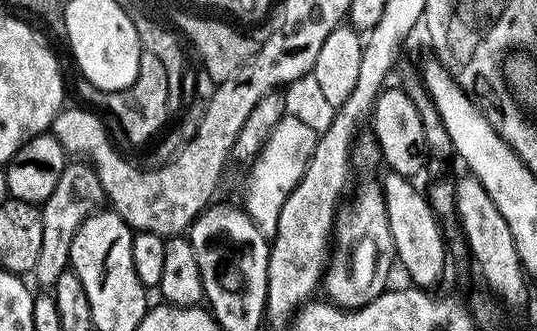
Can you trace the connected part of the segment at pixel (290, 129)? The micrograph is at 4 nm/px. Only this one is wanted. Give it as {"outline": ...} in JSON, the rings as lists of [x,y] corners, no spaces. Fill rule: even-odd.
{"outline":[[[285,115],[267,138],[266,144],[253,159],[246,184],[244,209],[254,220],[264,238],[271,239],[277,232],[278,215],[285,204],[286,196],[297,186],[305,174],[306,164],[314,152],[319,135],[298,118]]]}

